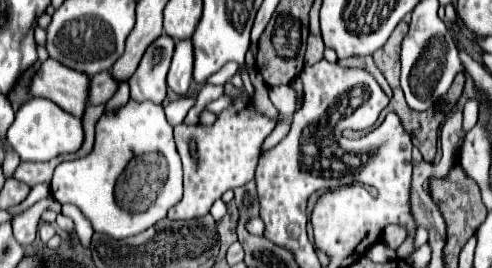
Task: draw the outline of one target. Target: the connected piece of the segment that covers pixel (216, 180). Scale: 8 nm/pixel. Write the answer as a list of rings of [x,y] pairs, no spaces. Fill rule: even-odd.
[[[242,96],[234,102],[232,108],[218,114],[218,120],[214,126],[188,126],[178,124],[174,128],[174,140],[178,154],[182,158],[184,166],[184,198],[168,210],[170,220],[190,220],[206,216],[210,206],[230,188],[244,186],[246,182],[254,180],[260,146],[264,138],[274,130],[276,122],[260,116],[250,102],[250,96]],[[190,142],[196,144],[196,154],[192,156]]]

